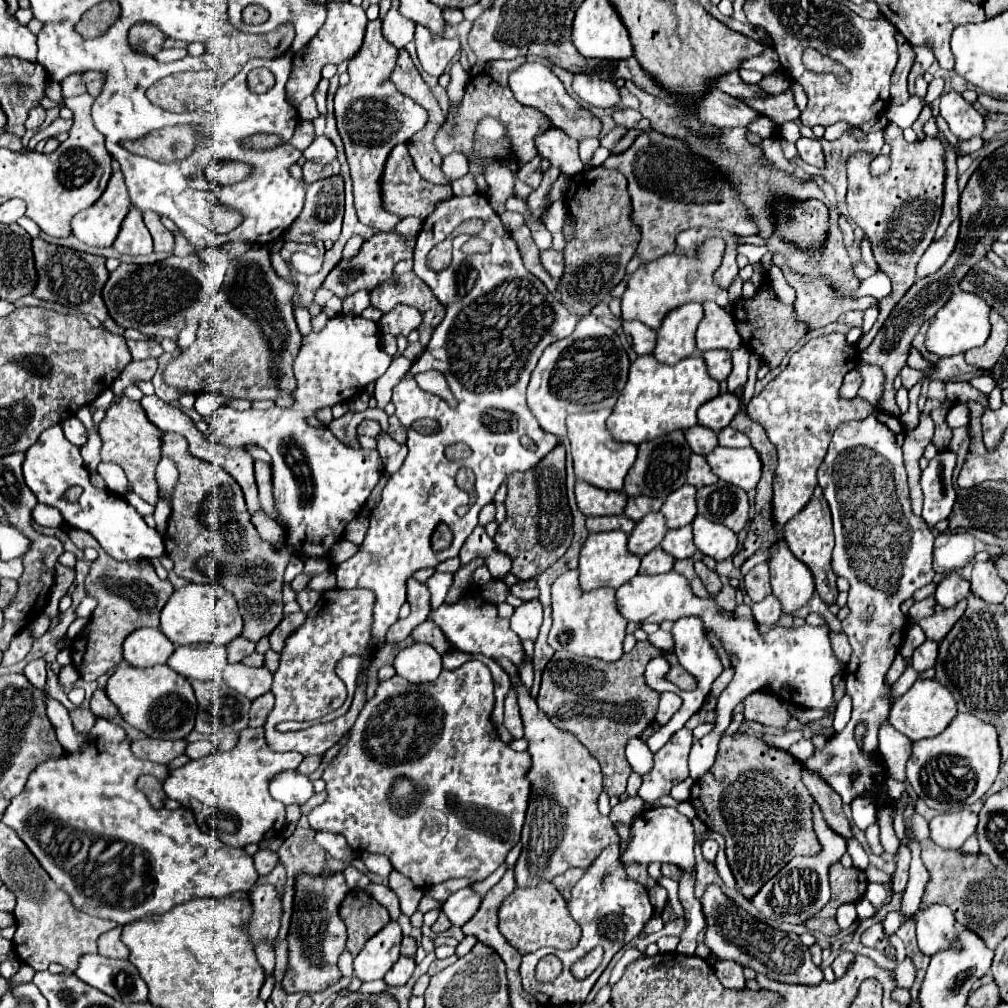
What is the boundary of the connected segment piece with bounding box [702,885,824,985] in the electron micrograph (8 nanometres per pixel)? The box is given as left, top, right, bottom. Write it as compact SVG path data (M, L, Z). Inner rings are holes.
M710 885L702 897L702 909L708 921L706 927L706 945L710 951L722 961L732 959L744 967L752 967L756 973L764 973L766 977L780 981L780 983L802 983L802 985L818 985L824 981L822 969L812 963L810 951L806 945L800 943L796 933L786 933L772 929L752 915L748 915L742 907L732 903L720 887Z

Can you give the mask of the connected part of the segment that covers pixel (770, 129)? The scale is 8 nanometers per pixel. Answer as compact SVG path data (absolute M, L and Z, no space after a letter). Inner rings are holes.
M761 117L748 125L748 130L759 134L763 139L773 137L777 132L777 125L768 117Z

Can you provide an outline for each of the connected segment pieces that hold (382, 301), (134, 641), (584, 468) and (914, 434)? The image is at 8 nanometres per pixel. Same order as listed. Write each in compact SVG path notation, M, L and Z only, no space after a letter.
M400 261L394 269L394 277L390 279L390 283L384 281L382 285L370 291L370 301L376 309L384 313L394 309L398 303L416 307L424 317L422 325L418 327L420 343L424 347L428 345L436 325L444 319L444 305L440 305L430 287L414 275L412 261Z
M136 629L124 641L124 659L132 667L152 667L166 663L174 653L174 643L160 629Z
M598 409L590 413L576 413L566 417L568 425L568 439L572 445L572 459L574 459L574 471L578 481L586 481L598 489L606 491L622 491L624 477L628 469L636 461L636 445L632 443L616 443L614 437L610 437L606 429L606 419L612 411L610 409Z
M920 415L920 425L914 431L906 433L904 441L904 463L908 471L908 485L910 485L910 499L912 499L912 511L914 515L920 515L922 511L922 489L920 489L920 457L924 453L924 447L932 441L934 435L934 421L930 415Z

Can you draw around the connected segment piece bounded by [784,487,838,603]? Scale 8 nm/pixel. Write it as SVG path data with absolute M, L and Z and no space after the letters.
M816 487L812 499L808 501L808 505L796 515L792 517L792 521L788 521L788 525L784 525L784 537L786 537L786 545L790 547L790 551L810 567L812 575L814 575L814 583L816 583L816 591L818 595L826 601L826 603L834 603L838 589L836 589L836 575L832 571L832 547L834 547L835 539L832 533L832 519L830 519L830 509L828 503L824 501L822 489Z

